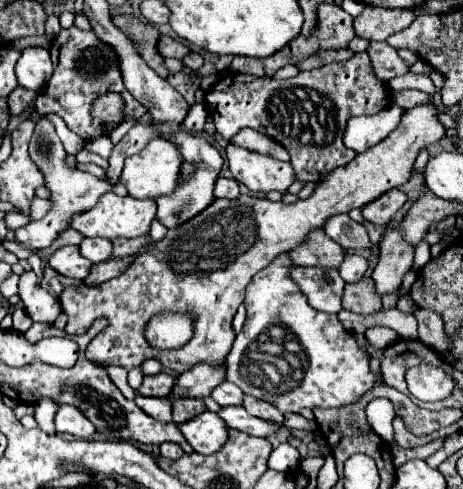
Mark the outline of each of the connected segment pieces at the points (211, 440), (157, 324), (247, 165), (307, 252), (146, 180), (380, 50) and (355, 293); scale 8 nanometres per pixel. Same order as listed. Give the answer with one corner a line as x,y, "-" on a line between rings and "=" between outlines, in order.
203,412
197,420
189,420
189,424
179,424
183,436
193,446
195,452
209,456
221,450
221,444
227,442
227,424
213,412
=
159,312
145,326
145,338
157,350
183,348
195,332
191,312
=
233,144
227,146
229,170
233,178
247,186
247,190
267,194
271,190
287,192
295,182
295,172
291,162
279,162
271,156
261,156
257,152
245,152
=
321,230
321,232
313,232
313,236
309,236
309,240
305,240
305,244
301,244
301,248
293,248
293,252
289,252
289,256
297,266
339,268
345,258
345,252
341,250
341,246
337,242
333,242
=
155,138
147,142
147,146
125,160
125,168
121,174
121,184
129,190
133,198
157,198
163,194
169,194
173,188
177,188
177,170
181,168
181,156
177,156
177,150
173,144
167,144
163,138
=
371,42
367,54
371,58
373,72
383,82
389,82
395,76
403,76
409,72
409,64
403,58
399,58
397,50
387,42
=
363,278
357,284
345,286
343,308
357,314
375,314
381,310
381,298
375,292
375,282
371,278

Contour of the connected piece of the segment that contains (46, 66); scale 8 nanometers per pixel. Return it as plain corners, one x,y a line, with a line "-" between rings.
27,48
15,68
21,88
41,92
53,76
53,62
45,48

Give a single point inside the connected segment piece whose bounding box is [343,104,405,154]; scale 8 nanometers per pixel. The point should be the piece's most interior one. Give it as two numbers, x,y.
362,132

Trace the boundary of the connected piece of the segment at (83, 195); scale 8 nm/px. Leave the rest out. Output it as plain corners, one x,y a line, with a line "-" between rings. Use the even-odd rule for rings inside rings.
37,118
35,122
35,132
33,132
33,138
31,138
31,144
29,144
29,156
33,158
33,162
37,164
39,172
45,176
45,188
51,192
49,194
49,202
51,202
51,210
39,220
39,222
29,222
27,226
15,230
15,240
19,244
23,244
25,248
29,250
43,250
43,248
49,248
61,232
65,232
69,228
69,222
73,220
75,214
81,214
81,212
87,212
91,210
99,196
109,192
109,184
105,184
105,180
101,178
95,178
93,174
85,174
77,168
71,168
65,158
67,158
67,152
61,144
61,140
57,138
55,134
55,126
51,124
49,118
-
47,142
49,144
49,150
47,154
41,154
39,152
39,146

